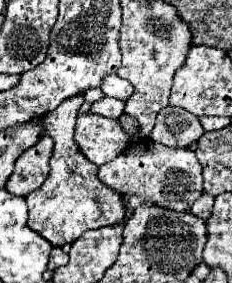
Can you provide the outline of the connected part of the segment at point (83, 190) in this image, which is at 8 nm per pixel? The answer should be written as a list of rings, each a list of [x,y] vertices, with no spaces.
[[[83,95],[71,97],[63,101],[53,113],[41,119],[41,135],[49,135],[55,141],[53,155],[49,159],[49,175],[41,189],[31,191],[25,199],[29,205],[29,221],[27,225],[37,231],[41,237],[51,241],[55,247],[63,247],[65,243],[73,243],[89,229],[99,229],[105,225],[117,225],[125,221],[125,203],[123,195],[107,187],[97,177],[97,165],[91,165],[87,157],[83,157],[77,141],[75,141],[75,123],[77,109],[83,103]]]

